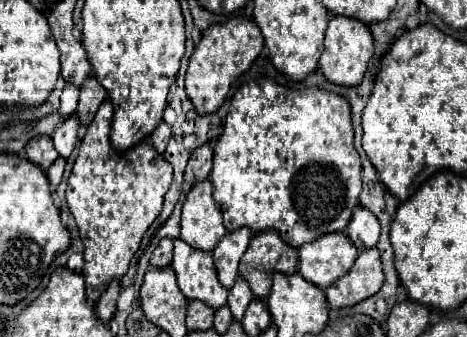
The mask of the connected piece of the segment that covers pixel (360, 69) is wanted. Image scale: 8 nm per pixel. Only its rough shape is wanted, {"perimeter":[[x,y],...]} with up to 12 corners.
{"perimeter":[[348,16],[326,28],[322,74],[362,82],[374,54],[370,28]]}

